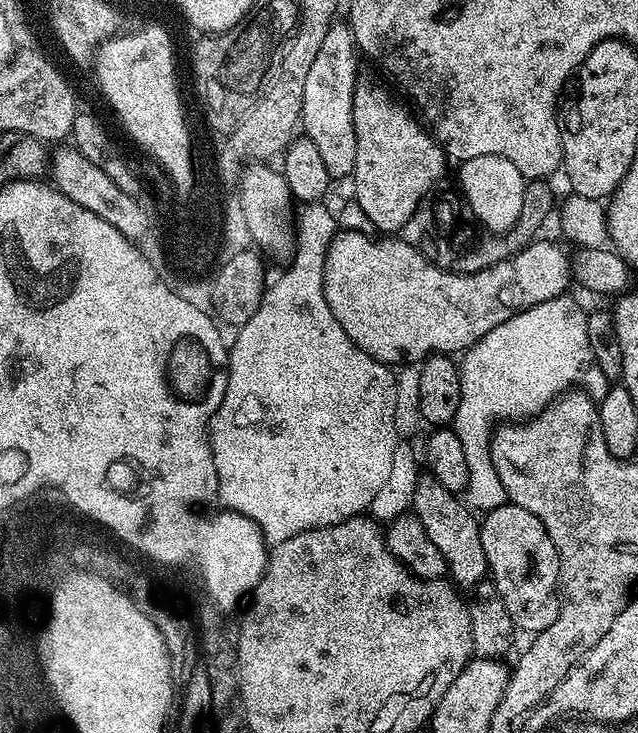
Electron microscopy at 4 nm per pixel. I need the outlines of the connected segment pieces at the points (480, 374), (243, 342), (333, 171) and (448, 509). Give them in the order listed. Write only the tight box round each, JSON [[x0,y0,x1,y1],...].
[[450,294,609,509],[208,202,398,546],[300,22,358,177],[410,474,489,589]]

